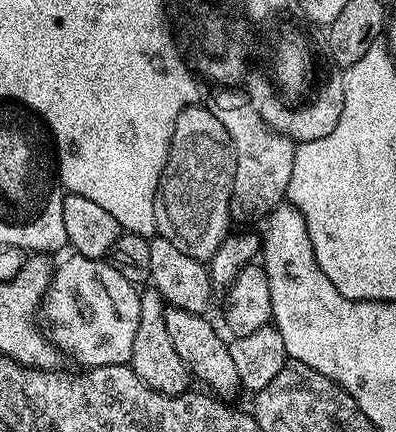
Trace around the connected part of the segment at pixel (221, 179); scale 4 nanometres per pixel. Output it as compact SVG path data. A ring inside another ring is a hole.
M191 109L179 118L170 167L163 176L158 198L153 198L155 231L189 258L209 262L232 227L231 191L237 174L237 154L229 130L212 111Z

